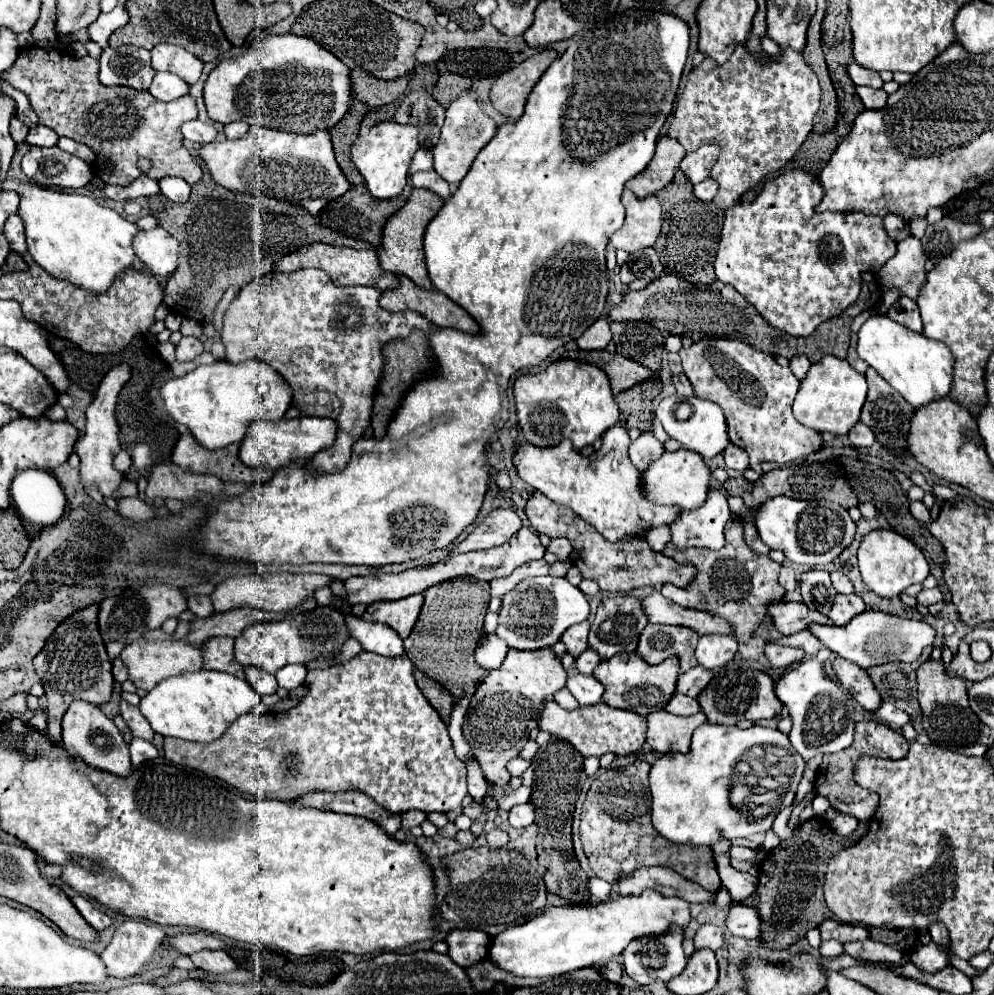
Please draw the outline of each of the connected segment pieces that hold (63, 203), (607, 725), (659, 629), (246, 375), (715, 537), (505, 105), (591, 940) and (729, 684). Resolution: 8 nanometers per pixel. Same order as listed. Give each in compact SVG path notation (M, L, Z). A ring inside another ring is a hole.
M9 178L5 180L3 190L15 190L19 194L21 206L17 214L25 224L29 254L51 276L69 280L99 294L113 284L121 270L133 264L133 238L139 228L119 216L115 210L101 206L95 198L75 192L39 188L33 182Z
M547 702L541 720L539 720L539 730L549 732L553 738L567 740L581 756L603 756L607 752L613 752L615 756L625 756L625 754L635 754L641 750L647 734L647 720L637 716L635 712L627 710L615 710L607 704L597 704L597 706L581 706L577 710L565 710L555 702Z
M647 624L641 632L637 652L649 664L659 664L669 656L677 656L681 662L681 672L697 666L695 644L699 636L695 630L685 626L665 626Z
M215 360L209 366L199 366L181 378L165 382L161 398L173 422L187 426L201 446L217 450L241 442L249 424L257 418L281 420L291 406L291 388L263 360L247 360L243 364Z
M711 490L707 502L697 510L683 510L681 518L671 524L671 544L681 548L719 550L725 545L724 528L731 518L727 496Z
M543 48L537 54L529 56L525 62L521 62L519 66L501 74L491 88L493 106L503 116L511 120L519 120L523 116L527 96L531 94L533 86L539 82L539 78L555 58L557 58L555 50Z
M645 890L641 896L613 898L607 904L555 906L521 926L511 926L497 934L489 946L489 960L521 978L561 976L587 966L603 966L607 960L619 958L631 940L663 934L669 924L687 928L689 922L689 904L685 900L665 898L655 890Z
M733 664L717 670L711 684L699 694L697 700L711 724L727 724L727 726L741 722L743 716L745 720L751 720L751 722L761 720L761 718L775 718L783 710L783 704L779 704L779 700L775 698L773 678L769 674L759 672L759 670L739 672L739 666L733 666Z

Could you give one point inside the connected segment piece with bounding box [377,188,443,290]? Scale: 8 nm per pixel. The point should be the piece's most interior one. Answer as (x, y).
(401, 252)

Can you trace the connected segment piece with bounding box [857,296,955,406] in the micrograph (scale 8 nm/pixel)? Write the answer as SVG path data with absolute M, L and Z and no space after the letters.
M901 296L885 314L871 316L859 330L859 344L857 352L859 356L877 370L897 392L903 394L903 398L911 406L929 404L931 400L945 398L951 392L951 370L953 370L953 354L951 350L939 342L925 338L923 334L923 322L919 316L917 302Z

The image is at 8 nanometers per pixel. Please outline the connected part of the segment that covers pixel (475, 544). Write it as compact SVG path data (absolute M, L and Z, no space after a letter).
M493 510L459 546L453 546L453 550L447 556L459 554L459 552L471 552L481 548L493 548L505 544L517 530L521 528L521 520L513 510Z

